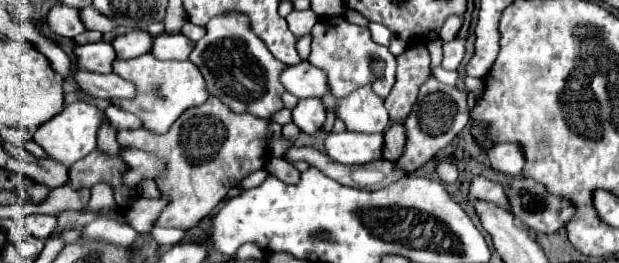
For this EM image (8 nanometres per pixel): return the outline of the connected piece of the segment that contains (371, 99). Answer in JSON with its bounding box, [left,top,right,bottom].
[322,86,390,134]

